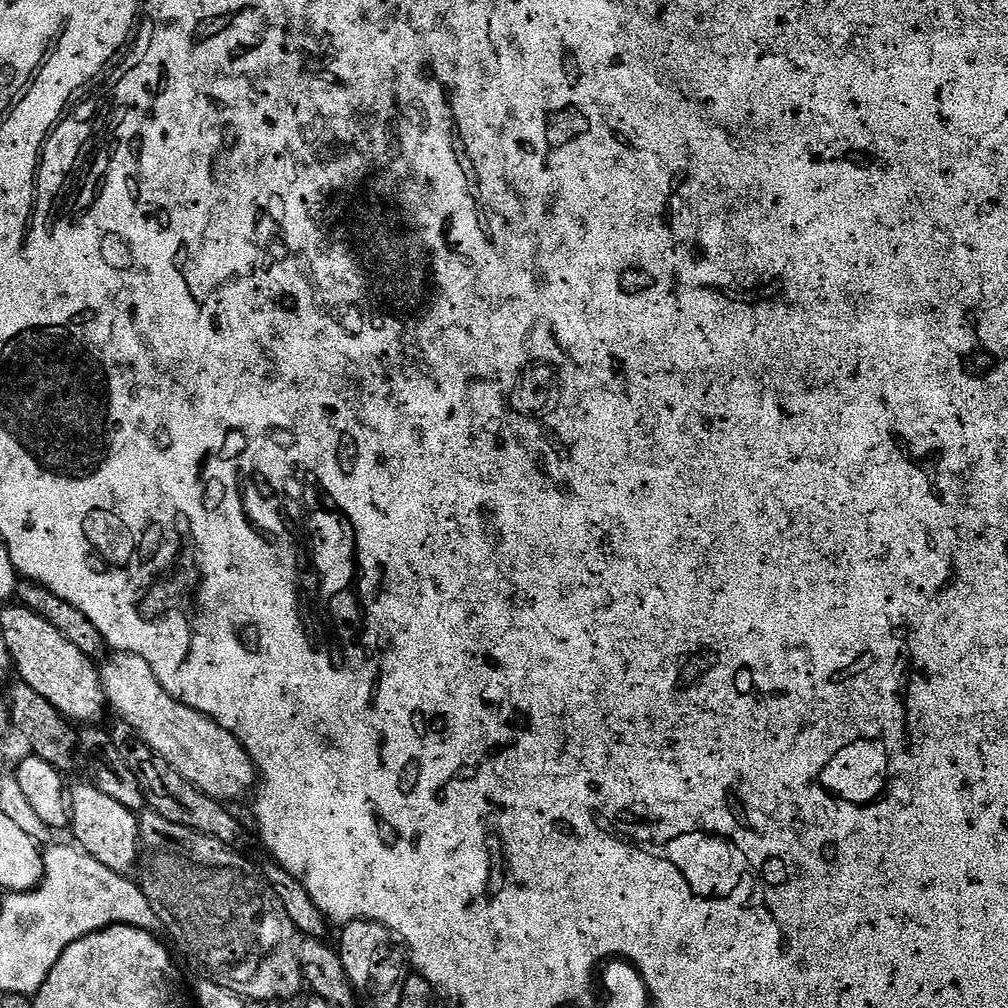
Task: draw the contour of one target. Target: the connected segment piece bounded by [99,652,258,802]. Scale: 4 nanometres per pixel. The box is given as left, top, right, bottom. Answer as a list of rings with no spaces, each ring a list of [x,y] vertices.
[[[116,652],[110,656],[103,661],[105,664],[99,665],[108,708],[116,711],[119,719],[144,740],[156,756],[174,766],[186,782],[198,786],[198,790],[218,801],[240,800],[255,789],[258,773],[254,762],[230,730],[166,694],[162,682],[154,678],[154,670],[150,670],[146,658],[133,652]]]

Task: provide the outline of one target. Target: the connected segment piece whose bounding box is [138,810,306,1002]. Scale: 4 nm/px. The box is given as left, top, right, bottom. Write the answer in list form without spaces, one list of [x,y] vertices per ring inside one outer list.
[[[144,810],[139,813],[138,819],[140,889],[146,894],[159,927],[164,927],[176,939],[177,946],[204,971],[203,975],[248,1002],[280,999],[284,994],[280,984],[284,984],[285,990],[292,996],[305,991],[300,965],[301,937],[263,871],[255,868],[246,857],[239,856],[235,847],[198,830],[190,830],[190,826],[169,822],[162,818],[162,814]]]

